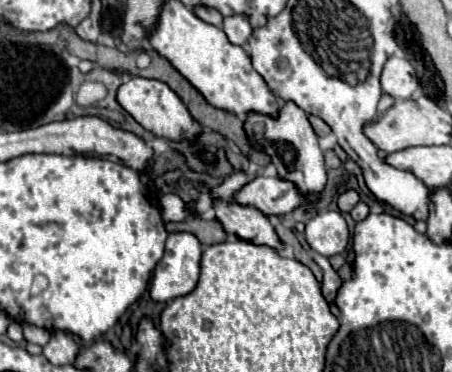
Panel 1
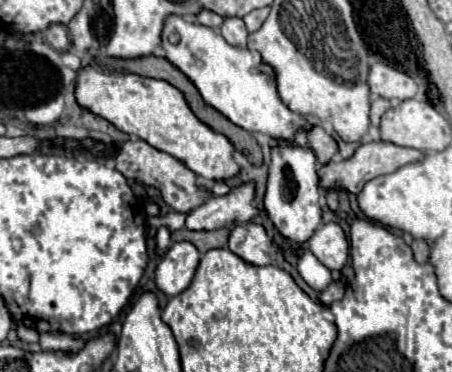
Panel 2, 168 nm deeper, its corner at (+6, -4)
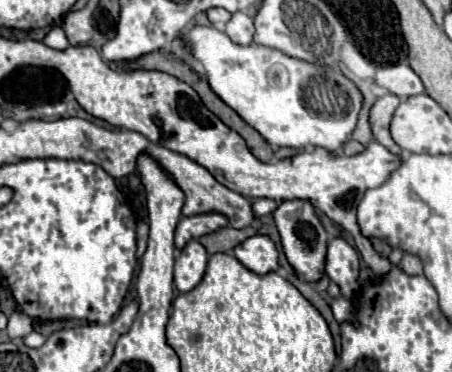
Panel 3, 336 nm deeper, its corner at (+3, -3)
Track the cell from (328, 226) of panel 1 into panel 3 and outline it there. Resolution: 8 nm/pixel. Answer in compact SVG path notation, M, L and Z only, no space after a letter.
M332 238L328 242L328 252L326 252L326 274L330 280L334 280L342 296L348 300L354 300L358 292L358 252L342 238Z

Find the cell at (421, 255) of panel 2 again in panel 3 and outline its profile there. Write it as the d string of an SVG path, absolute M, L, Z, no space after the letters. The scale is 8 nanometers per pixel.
M404 254L404 258L400 260L400 268L406 274L422 274L422 262L418 256L414 254Z

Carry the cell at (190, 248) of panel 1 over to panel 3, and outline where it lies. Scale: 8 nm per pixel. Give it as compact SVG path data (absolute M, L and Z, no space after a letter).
M190 240L178 254L174 266L174 286L180 292L190 292L204 276L208 254L198 240Z

